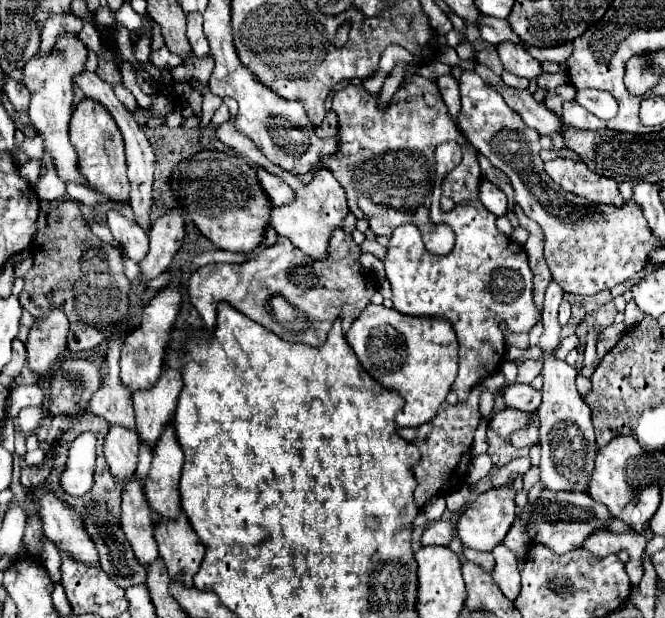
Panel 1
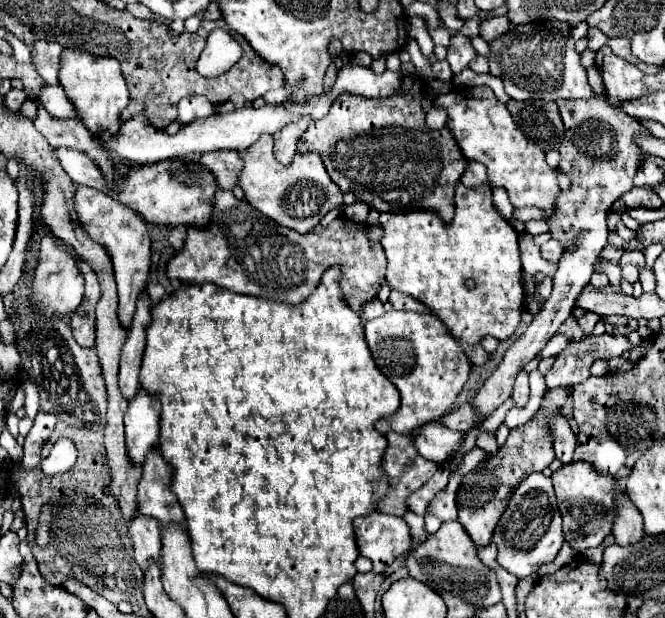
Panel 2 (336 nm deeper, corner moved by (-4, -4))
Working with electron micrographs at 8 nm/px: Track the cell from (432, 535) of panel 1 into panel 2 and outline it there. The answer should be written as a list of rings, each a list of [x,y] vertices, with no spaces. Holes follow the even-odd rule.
[[[372,512],[354,520],[360,556],[374,562],[374,572],[384,572],[396,556],[410,550],[410,530],[400,516]]]

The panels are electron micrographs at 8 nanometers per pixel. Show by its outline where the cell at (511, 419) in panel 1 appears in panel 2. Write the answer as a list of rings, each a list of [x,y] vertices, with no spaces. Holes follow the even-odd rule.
[[[436,422],[422,426],[414,434],[414,438],[416,438],[416,452],[422,458],[428,458],[436,464],[448,462],[450,456],[460,448],[460,442],[464,442],[462,432],[446,430],[444,426],[438,426]]]

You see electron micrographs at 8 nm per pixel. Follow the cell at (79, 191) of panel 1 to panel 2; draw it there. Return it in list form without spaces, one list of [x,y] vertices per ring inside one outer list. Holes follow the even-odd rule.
[[[216,150],[216,152],[206,152],[206,154],[188,154],[182,160],[206,166],[214,174],[218,188],[232,190],[232,186],[238,184],[236,176],[240,174],[242,160],[232,150]]]

